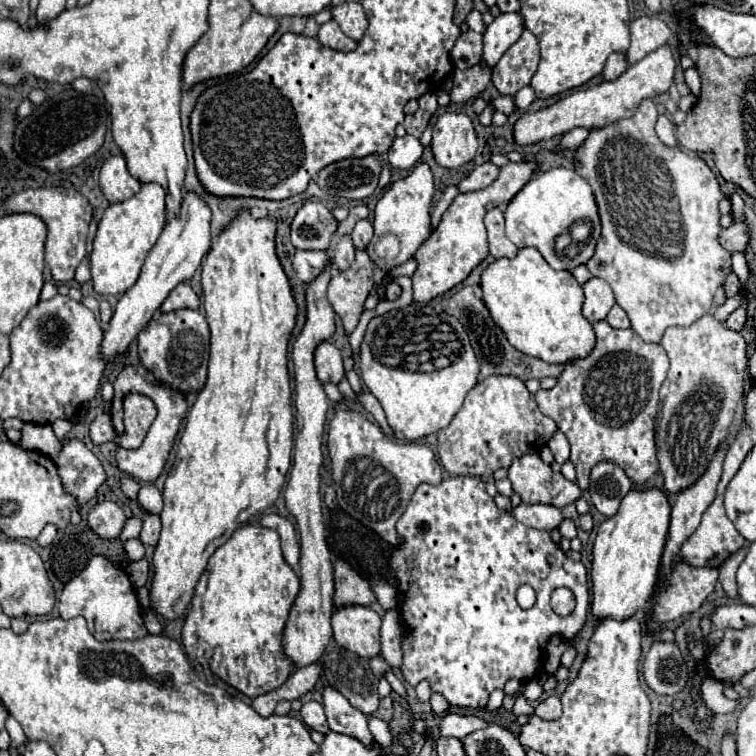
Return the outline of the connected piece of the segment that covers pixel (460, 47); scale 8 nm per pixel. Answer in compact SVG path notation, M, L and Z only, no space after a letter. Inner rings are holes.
M466 30L456 40L454 48L450 50L452 66L458 70L468 70L480 62L482 52L482 34L476 34L474 30Z

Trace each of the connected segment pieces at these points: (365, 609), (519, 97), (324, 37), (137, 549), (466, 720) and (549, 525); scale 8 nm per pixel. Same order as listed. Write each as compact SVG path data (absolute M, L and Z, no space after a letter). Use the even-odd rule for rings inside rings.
M340 606L332 614L334 640L366 660L380 654L382 618L370 606Z
M524 86L524 88L514 96L514 100L516 100L516 108L518 108L518 110L526 110L526 108L534 102L534 98L536 98L534 90L532 90L530 86Z
M330 20L330 22L326 22L326 24L320 26L318 42L324 44L324 46L328 46L328 48L340 50L340 52L352 52L352 50L356 50L356 46L358 46L350 36L346 36L346 34L340 30L340 26L338 26L336 20Z
M138 538L126 540L126 542L124 542L124 548L126 548L126 554L128 554L128 558L130 558L132 562L144 558L144 546L142 546L142 542L140 542Z
M446 714L440 726L440 734L442 736L456 736L456 738L464 738L466 734L486 728L489 724L478 718L478 716L460 716L460 714Z
M520 504L512 508L512 516L524 526L544 532L558 528L560 522L564 520L562 512L556 506L546 506L546 504Z

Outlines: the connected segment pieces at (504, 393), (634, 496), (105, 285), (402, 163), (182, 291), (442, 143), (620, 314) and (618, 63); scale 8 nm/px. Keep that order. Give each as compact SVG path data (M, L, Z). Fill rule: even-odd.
M488 376L468 394L454 420L438 432L438 456L444 470L452 476L490 476L498 468L508 468L512 458L538 452L554 436L558 424L544 416L516 376Z
M630 490L620 510L598 526L592 550L592 616L598 620L626 620L642 612L656 588L660 556L668 536L670 504L664 492Z
M142 184L142 190L128 200L110 204L98 224L92 252L90 252L90 272L92 286L102 296L124 294L140 274L140 268L162 234L166 224L164 190L158 184Z
M406 134L402 138L394 138L394 142L388 150L388 162L392 164L392 168L408 170L408 168L416 166L416 162L422 156L422 150L424 148L422 148L420 140L410 134Z
M180 282L170 294L168 298L164 300L164 304L160 306L162 312L172 312L172 310L180 310L180 308L198 308L200 306L200 298L198 294L186 284L186 282Z
M442 114L434 124L432 152L440 166L458 168L476 156L478 140L472 120L466 114Z
M614 306L614 308L608 312L606 322L608 322L612 328L630 328L630 320L628 320L626 312L624 312L620 306Z
M616 52L616 54L610 54L610 56L608 56L608 60L606 60L606 64L604 64L602 76L604 76L604 80L614 80L614 78L618 78L626 68L628 68L628 64L626 64L624 54L622 54L622 52Z

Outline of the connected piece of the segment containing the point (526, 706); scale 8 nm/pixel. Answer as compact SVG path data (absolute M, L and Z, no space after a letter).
M520 696L516 700L512 712L514 712L514 716L530 716L530 714L534 714L534 708L532 708L532 704L524 696Z

